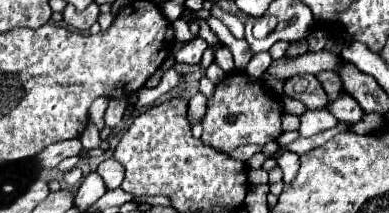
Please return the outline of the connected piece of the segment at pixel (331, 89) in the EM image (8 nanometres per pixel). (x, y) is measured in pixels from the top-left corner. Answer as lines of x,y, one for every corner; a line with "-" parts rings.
321,72
321,74
317,74
317,80
323,84
323,88
325,88
327,96
329,96
329,102
337,100
345,92
343,82
335,72

